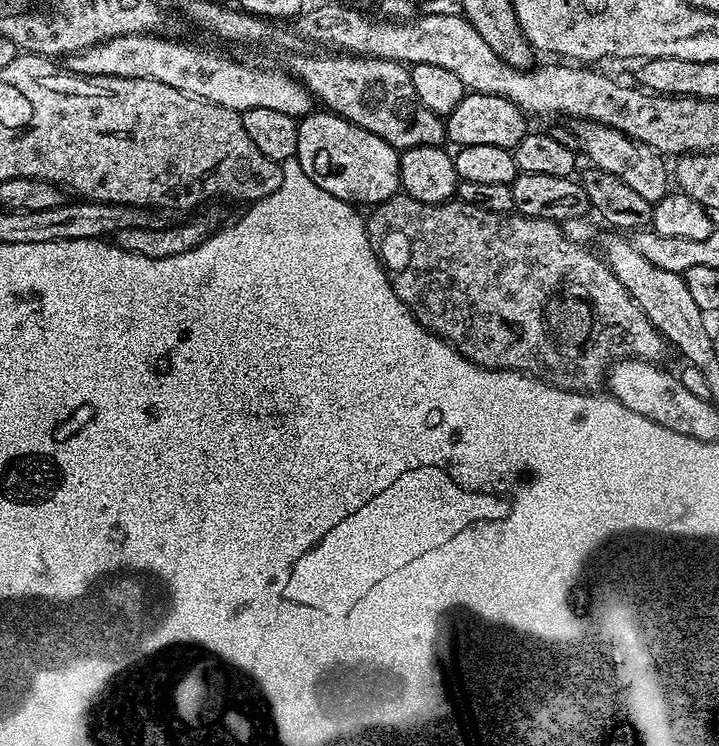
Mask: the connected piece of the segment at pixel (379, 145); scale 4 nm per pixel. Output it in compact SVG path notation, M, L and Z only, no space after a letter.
M313 110L303 117L298 123L298 150L294 159L302 166L302 170L306 174L306 178L310 178L310 182L314 182L318 186L322 186L322 190L326 190L326 194L334 194L334 198L342 198L346 203L353 206L361 206L360 204L368 204L367 206L375 206L383 204L390 197L397 195L401 191L400 187L400 152L392 148L386 142L382 142L382 138L378 138L378 134L370 134L370 130L362 130L362 126L350 123L346 118L337 116L335 112L327 110Z

